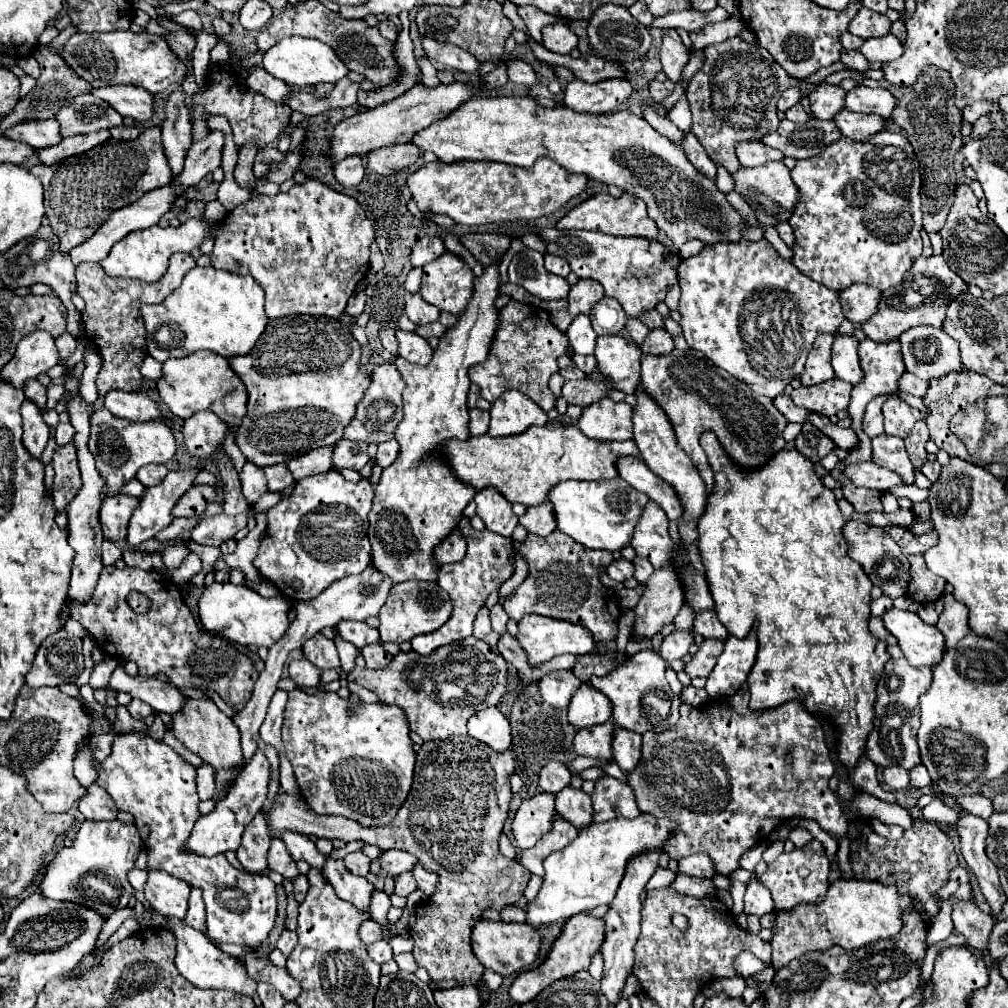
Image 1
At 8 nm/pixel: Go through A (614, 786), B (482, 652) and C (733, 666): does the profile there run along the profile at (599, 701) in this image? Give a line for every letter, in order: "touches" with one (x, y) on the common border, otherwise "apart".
A: apart
B: apart
C: apart

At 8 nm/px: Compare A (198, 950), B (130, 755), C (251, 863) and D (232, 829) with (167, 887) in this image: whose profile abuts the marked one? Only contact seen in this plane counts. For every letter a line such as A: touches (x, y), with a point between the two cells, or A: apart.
A: touches (175, 917)
B: touches (171, 875)
C: apart
D: apart

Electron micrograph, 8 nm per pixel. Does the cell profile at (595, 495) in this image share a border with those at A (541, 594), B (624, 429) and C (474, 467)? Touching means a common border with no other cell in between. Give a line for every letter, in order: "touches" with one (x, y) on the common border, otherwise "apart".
A: touches (581, 543)
B: apart
C: touches (578, 480)

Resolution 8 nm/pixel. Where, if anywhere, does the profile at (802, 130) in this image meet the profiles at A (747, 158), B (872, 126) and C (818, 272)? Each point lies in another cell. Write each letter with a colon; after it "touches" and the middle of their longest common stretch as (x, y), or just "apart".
A: touches (773, 147)
B: touches (838, 128)
C: touches (820, 152)

